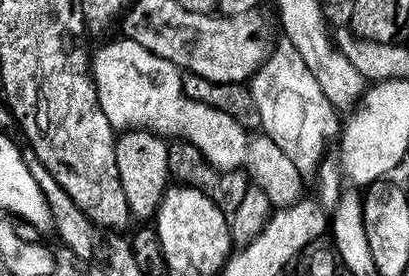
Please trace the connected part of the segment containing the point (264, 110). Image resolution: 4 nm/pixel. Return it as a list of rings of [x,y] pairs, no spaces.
[[[291,40],[284,41],[276,45],[272,57],[249,86],[253,102],[259,110],[262,131],[277,147],[281,145],[281,138],[321,138],[321,146],[330,145],[341,132],[339,112],[321,90],[297,44]]]

